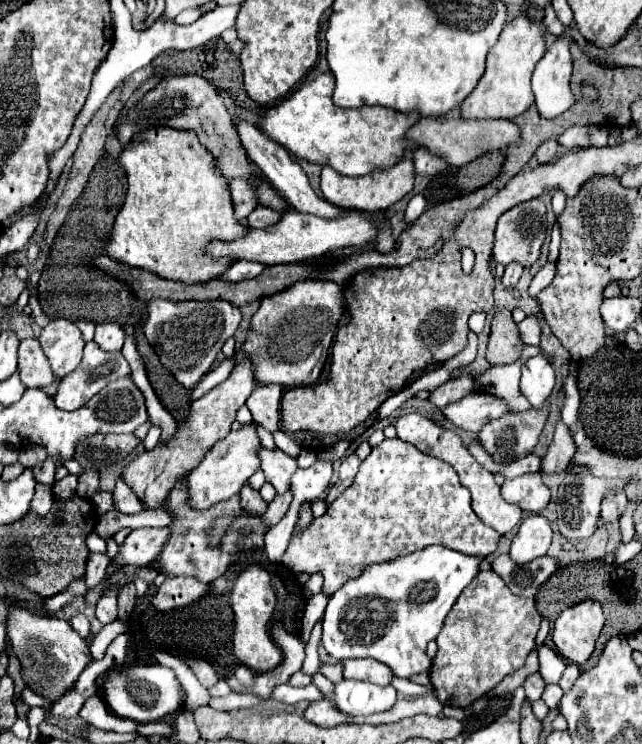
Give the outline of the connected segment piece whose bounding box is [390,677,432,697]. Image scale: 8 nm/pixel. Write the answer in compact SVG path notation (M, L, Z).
M394 677L394 679L390 681L390 685L392 685L400 695L408 695L408 697L430 695L430 693L432 693L432 689L422 687L422 685L416 685L416 683L412 683L410 679L400 679L400 677Z

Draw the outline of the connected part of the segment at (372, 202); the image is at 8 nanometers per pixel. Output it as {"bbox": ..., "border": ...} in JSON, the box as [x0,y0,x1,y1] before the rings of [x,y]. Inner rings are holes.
{"bbox":[320,157,414,211],"border":[[[404,157],[390,169],[382,169],[380,173],[370,173],[362,177],[344,177],[342,173],[334,171],[332,167],[322,169],[320,177],[320,189],[324,193],[324,199],[336,203],[344,209],[358,209],[358,211],[386,211],[394,203],[398,203],[404,195],[408,195],[414,187],[414,163],[410,157]]]}

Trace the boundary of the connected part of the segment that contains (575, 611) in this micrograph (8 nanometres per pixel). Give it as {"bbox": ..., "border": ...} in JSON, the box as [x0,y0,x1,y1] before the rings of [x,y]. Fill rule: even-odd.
{"bbox":[552,599,604,665],"border":[[[586,599],[584,603],[576,603],[560,613],[560,617],[554,623],[552,641],[556,645],[556,651],[576,663],[584,665],[592,651],[594,643],[602,631],[604,625],[604,613],[600,603]]]}

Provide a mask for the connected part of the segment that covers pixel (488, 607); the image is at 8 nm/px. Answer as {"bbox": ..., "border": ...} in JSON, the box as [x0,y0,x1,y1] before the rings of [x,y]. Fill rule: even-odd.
{"bbox":[432,571,540,707],"border":[[[480,571],[460,593],[436,637],[438,653],[432,661],[432,687],[436,697],[454,707],[468,707],[492,691],[508,673],[522,667],[540,629],[540,613],[534,599],[514,595],[494,571]],[[494,591],[500,591],[494,599]]]}

